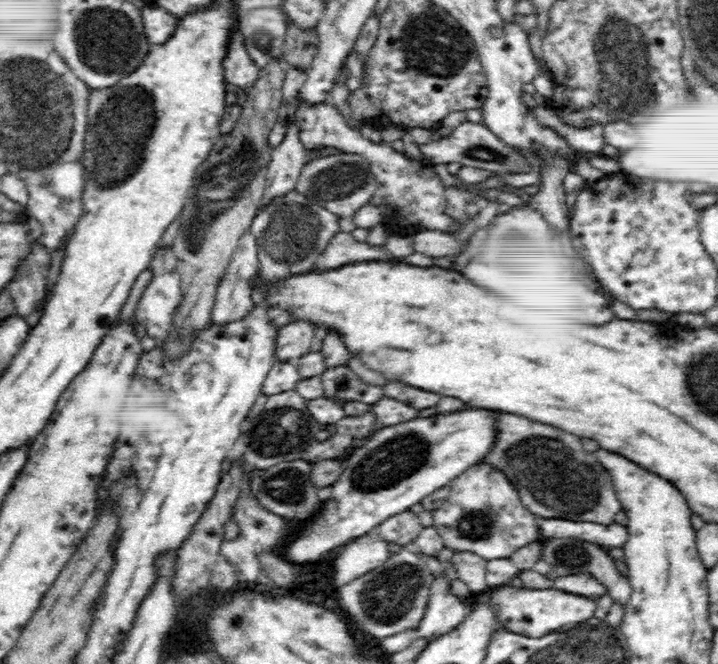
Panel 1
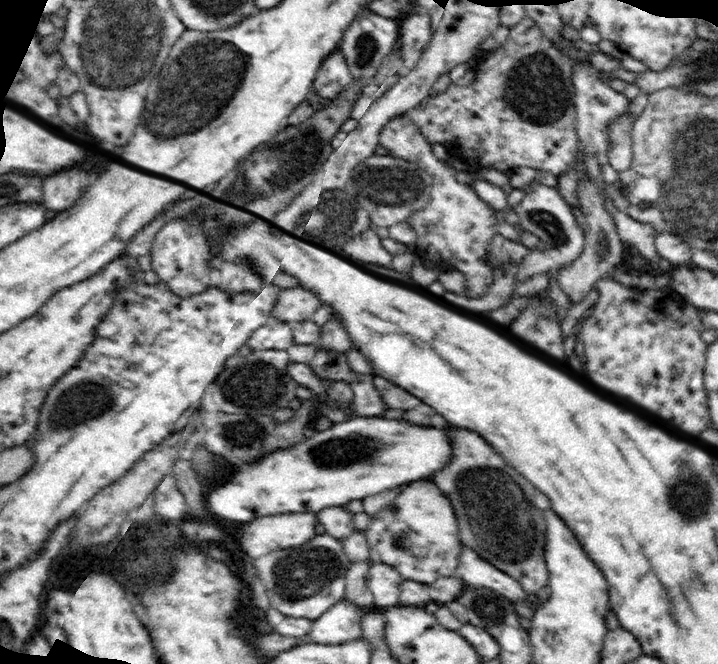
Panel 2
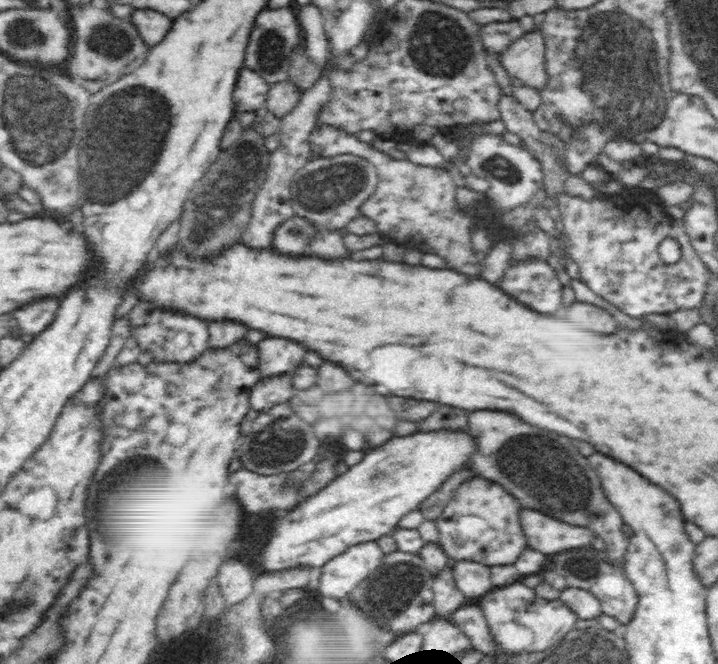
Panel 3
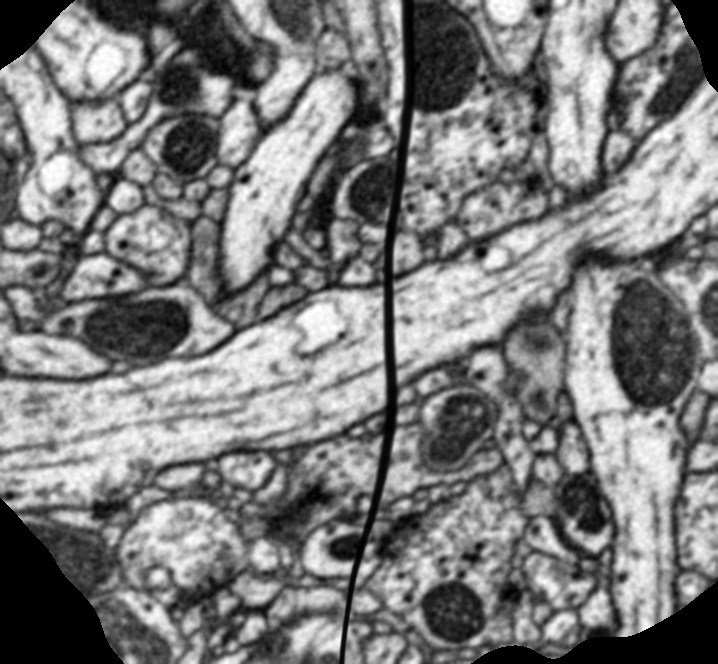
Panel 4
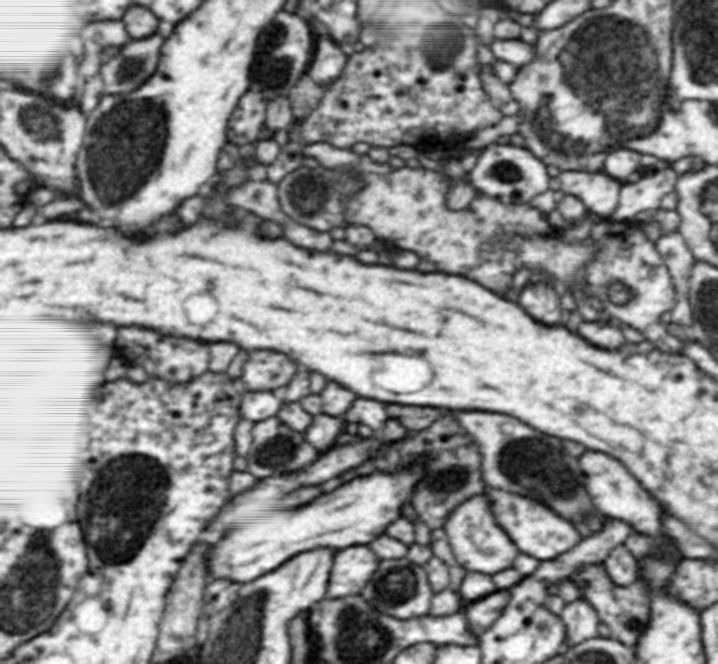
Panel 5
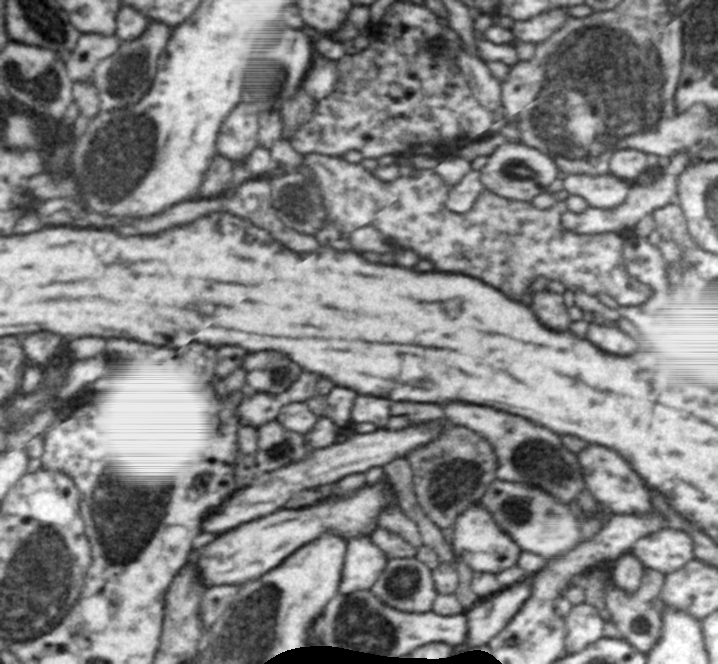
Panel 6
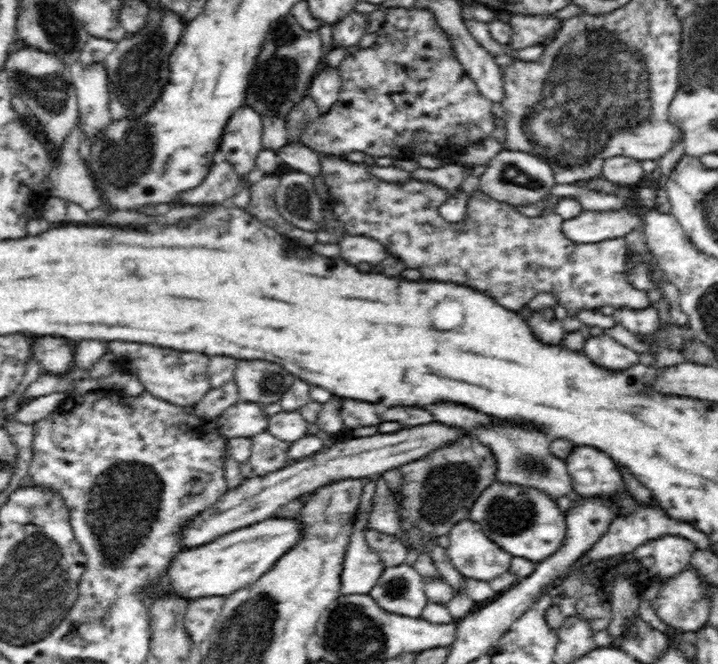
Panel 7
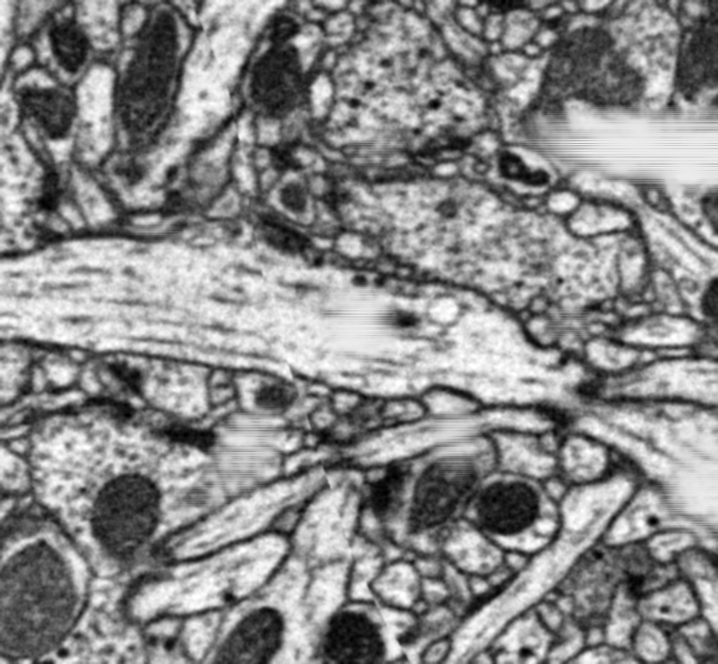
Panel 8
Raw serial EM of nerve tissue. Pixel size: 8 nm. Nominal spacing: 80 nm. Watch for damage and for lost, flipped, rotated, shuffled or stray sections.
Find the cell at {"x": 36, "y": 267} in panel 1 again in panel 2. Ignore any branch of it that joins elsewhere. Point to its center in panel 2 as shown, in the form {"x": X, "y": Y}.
{"x": 63, "y": 191}

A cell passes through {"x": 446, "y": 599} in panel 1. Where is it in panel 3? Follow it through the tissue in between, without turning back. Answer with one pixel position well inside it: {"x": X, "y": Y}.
{"x": 441, "y": 640}

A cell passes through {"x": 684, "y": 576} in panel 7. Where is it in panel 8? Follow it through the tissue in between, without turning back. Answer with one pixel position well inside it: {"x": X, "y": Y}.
{"x": 677, "y": 604}

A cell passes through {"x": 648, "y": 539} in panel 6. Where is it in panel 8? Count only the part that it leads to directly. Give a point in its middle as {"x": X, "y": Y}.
{"x": 663, "y": 546}

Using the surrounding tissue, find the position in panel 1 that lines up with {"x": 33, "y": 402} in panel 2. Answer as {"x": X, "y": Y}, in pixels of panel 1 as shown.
{"x": 81, "y": 509}

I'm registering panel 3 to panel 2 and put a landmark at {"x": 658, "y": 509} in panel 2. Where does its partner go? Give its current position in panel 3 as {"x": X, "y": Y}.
{"x": 698, "y": 413}

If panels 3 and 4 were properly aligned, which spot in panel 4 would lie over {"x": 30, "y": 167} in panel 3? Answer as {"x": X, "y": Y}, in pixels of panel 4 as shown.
{"x": 717, "y": 273}

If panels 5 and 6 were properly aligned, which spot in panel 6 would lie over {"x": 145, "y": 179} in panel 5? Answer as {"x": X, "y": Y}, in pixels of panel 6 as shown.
{"x": 139, "y": 183}

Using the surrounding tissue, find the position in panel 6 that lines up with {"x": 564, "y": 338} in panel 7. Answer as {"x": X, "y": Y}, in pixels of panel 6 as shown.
{"x": 570, "y": 334}

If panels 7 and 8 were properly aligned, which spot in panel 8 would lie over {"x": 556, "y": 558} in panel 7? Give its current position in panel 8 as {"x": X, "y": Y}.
{"x": 553, "y": 550}

